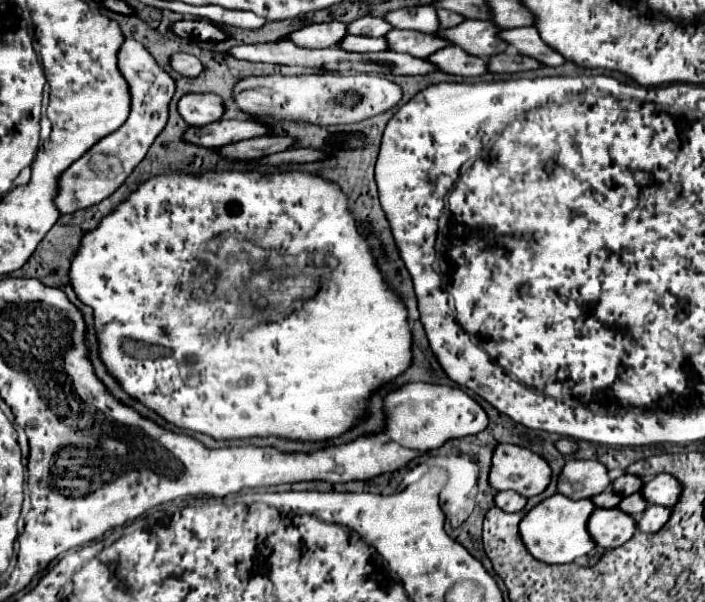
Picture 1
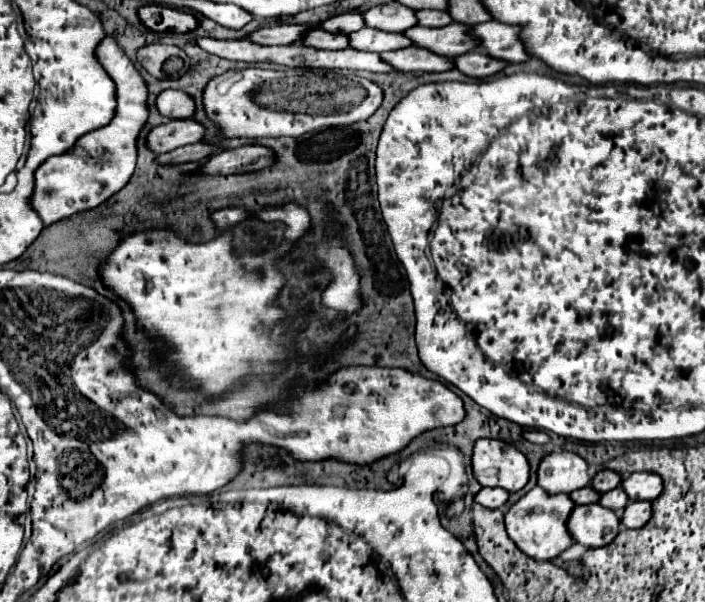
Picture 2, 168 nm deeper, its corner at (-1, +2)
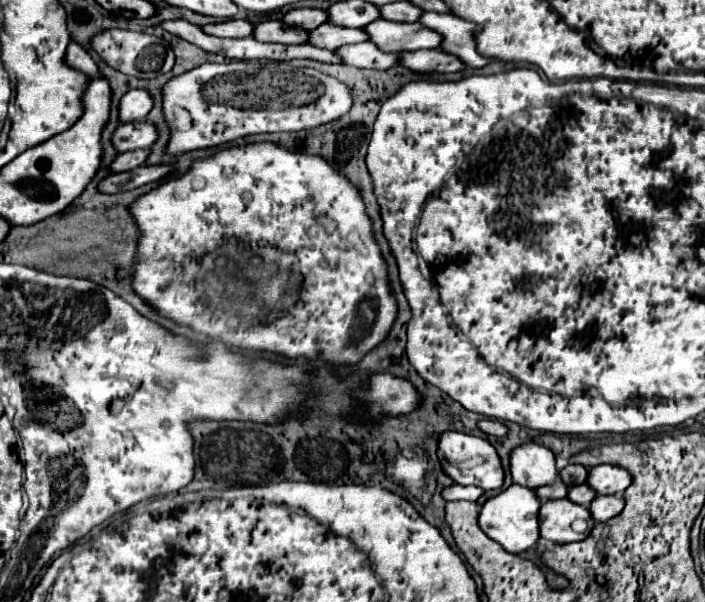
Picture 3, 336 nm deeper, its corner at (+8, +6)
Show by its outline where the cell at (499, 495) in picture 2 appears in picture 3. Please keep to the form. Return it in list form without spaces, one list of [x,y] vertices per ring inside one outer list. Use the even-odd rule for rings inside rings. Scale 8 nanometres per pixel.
[[[451,484],[447,488],[443,488],[441,496],[449,502],[449,500],[477,500],[483,494],[481,488],[477,486],[459,486],[459,484]]]

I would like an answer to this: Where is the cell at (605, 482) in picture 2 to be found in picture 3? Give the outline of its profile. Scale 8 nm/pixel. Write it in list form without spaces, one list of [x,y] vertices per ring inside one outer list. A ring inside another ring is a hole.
[[[569,464],[563,470],[559,470],[559,478],[571,486],[571,484],[583,484],[587,480],[587,468],[579,466],[579,464]]]

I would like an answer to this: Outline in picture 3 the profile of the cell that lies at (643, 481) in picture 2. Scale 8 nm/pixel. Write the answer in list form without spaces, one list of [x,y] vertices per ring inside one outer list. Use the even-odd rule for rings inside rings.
[[[599,464],[589,468],[589,482],[597,494],[623,494],[631,484],[631,476],[627,470],[611,464]]]

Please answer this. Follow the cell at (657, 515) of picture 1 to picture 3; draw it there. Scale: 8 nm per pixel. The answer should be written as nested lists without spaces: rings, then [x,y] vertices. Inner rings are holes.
[[[611,494],[611,496],[597,496],[589,504],[589,512],[593,512],[593,522],[607,522],[609,518],[617,516],[623,510],[625,502],[621,494]]]

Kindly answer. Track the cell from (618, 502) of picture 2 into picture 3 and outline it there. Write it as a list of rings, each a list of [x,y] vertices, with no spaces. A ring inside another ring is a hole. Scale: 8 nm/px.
[[[581,484],[581,486],[571,486],[569,488],[569,500],[575,502],[575,504],[581,504],[581,506],[589,506],[589,502],[597,496],[595,490],[591,490],[587,484]]]

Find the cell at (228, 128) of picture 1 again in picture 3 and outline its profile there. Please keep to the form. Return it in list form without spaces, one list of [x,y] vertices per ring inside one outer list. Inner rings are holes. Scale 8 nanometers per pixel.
[[[147,122],[119,124],[111,136],[111,144],[119,152],[149,148],[155,140],[157,140],[157,130],[153,124],[147,124]]]

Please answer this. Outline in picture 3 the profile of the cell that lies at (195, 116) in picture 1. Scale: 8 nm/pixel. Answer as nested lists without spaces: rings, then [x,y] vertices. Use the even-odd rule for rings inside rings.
[[[129,90],[119,100],[119,122],[143,120],[149,114],[151,106],[151,96],[145,90]]]

